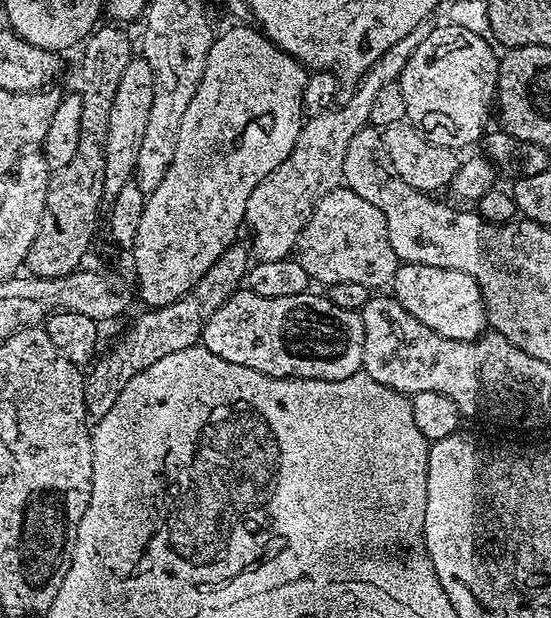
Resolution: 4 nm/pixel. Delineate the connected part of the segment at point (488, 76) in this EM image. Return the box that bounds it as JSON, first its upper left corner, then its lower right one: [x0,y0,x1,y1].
[396,22,500,150]

